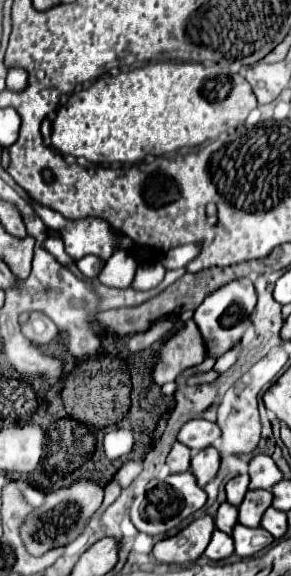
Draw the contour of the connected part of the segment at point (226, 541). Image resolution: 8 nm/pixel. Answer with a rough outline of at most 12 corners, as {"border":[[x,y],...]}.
{"border":[[214,530],[208,548],[210,560],[224,560],[234,552],[232,536]]}

